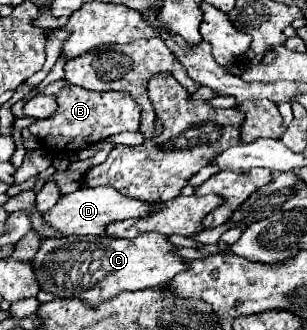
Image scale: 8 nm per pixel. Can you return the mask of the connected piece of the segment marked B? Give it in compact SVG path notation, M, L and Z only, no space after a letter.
M68 84L56 92L56 104L58 110L54 116L48 120L36 120L28 130L40 140L48 140L48 148L60 154L82 150L124 130L138 132L142 120L142 110L128 92L92 92Z

